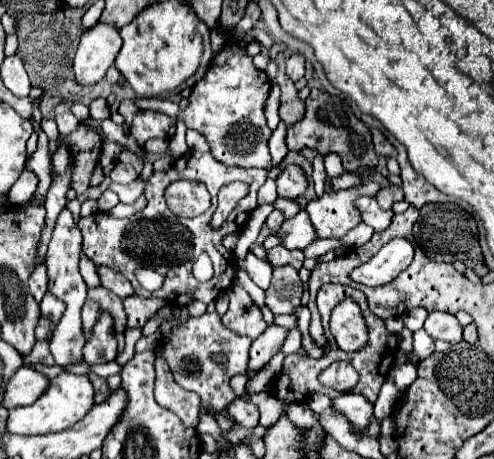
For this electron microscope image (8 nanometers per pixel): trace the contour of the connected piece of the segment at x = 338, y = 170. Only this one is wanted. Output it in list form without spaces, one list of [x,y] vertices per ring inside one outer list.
[[[329,155],[329,157],[325,157],[325,165],[327,165],[329,178],[338,177],[345,171],[341,158],[337,157],[337,155]]]

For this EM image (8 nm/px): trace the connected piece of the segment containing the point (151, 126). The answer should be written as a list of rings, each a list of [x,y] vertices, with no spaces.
[[[125,99],[119,103],[119,111],[125,117],[125,125],[129,133],[139,141],[145,143],[153,137],[171,139],[175,133],[175,119],[167,117],[159,111],[141,111],[135,107],[133,101]]]

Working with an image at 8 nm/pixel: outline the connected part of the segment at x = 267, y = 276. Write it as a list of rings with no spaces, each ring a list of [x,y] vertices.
[[[247,253],[245,257],[245,263],[243,263],[243,269],[247,271],[247,275],[255,281],[255,285],[259,285],[261,289],[267,289],[269,287],[269,281],[271,281],[271,265],[263,259],[257,259],[253,253]]]

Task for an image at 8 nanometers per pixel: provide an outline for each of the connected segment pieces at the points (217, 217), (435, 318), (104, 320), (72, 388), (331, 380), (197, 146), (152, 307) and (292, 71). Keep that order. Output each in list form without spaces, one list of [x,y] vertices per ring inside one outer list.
[[[235,181],[235,183],[227,183],[221,187],[219,191],[219,205],[211,217],[211,227],[219,229],[221,223],[227,219],[227,215],[235,209],[235,205],[239,203],[239,199],[243,199],[249,193],[249,185]]]
[[[441,311],[429,313],[423,329],[433,339],[441,339],[441,341],[449,341],[449,343],[459,343],[463,339],[457,317],[449,315],[449,313],[441,313]]]
[[[103,311],[103,315],[99,315],[99,323],[95,323],[95,335],[91,337],[91,341],[85,343],[83,353],[85,353],[83,359],[89,365],[107,363],[115,359],[117,339],[113,333],[113,319],[109,313]]]
[[[63,371],[49,381],[47,391],[33,405],[9,409],[7,431],[17,435],[47,435],[63,431],[65,427],[73,427],[93,407],[93,395],[95,391],[85,375],[73,375]]]
[[[337,361],[323,371],[323,383],[341,393],[353,391],[357,381],[359,381],[359,373],[349,363],[343,361]]]
[[[187,129],[187,145],[191,149],[195,149],[195,151],[201,151],[201,153],[209,151],[209,145],[207,145],[205,137],[201,133],[197,133],[197,131],[191,131],[191,129]]]
[[[131,295],[125,301],[125,313],[127,313],[127,329],[141,329],[159,309],[163,309],[167,303],[159,297],[139,297],[139,295]]]
[[[301,53],[289,55],[289,59],[287,59],[287,75],[293,81],[299,81],[305,75],[305,59],[303,59]]]

